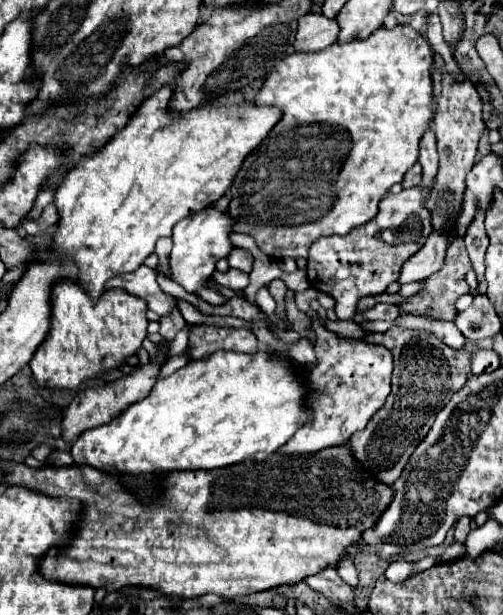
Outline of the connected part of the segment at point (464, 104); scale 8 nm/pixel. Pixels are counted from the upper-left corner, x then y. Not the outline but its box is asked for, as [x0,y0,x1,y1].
[424,73,486,233]

